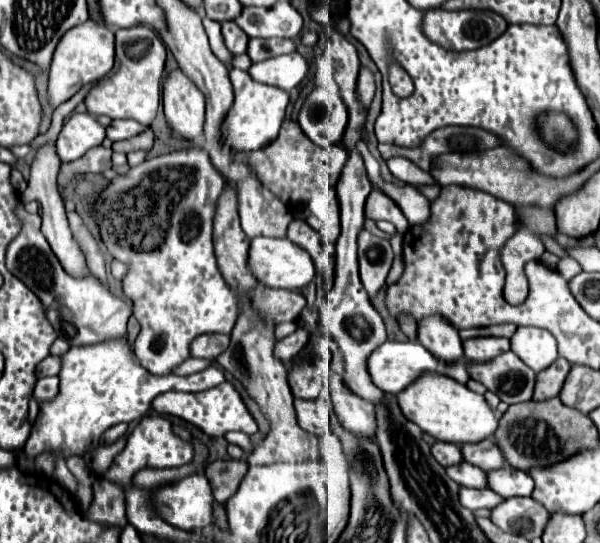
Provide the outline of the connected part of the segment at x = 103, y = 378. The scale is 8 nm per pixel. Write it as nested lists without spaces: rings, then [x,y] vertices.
[[[127,334],[121,338],[111,338],[89,346],[73,346],[67,354],[61,356],[61,360],[59,356],[49,355],[35,370],[37,378],[59,373],[61,386],[59,386],[59,396],[53,402],[41,404],[37,424],[23,448],[27,458],[35,458],[45,450],[55,450],[61,456],[85,454],[87,450],[97,448],[99,438],[107,428],[119,422],[141,420],[149,412],[151,402],[157,394],[167,390],[201,392],[225,382],[225,372],[219,366],[209,366],[207,370],[191,376],[177,376],[177,374],[165,378],[151,376],[139,364]]]

